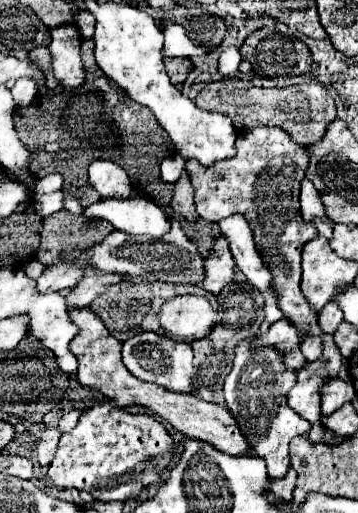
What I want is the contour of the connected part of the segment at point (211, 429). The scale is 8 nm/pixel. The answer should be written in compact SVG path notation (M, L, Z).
M69 308L69 318L79 326L77 336L71 340L71 352L79 360L77 380L81 386L99 390L103 396L107 396L109 400L115 400L117 404L145 406L145 408L153 410L155 414L163 416L183 436L203 440L221 452L227 452L233 456L243 456L247 452L247 440L243 438L235 418L229 414L227 408L199 400L197 396L185 396L185 394L165 390L151 382L141 382L125 368L125 364L121 360L121 342L115 340L107 332L105 324L101 322L99 316L95 316L91 312L91 308L75 308L75 310Z

